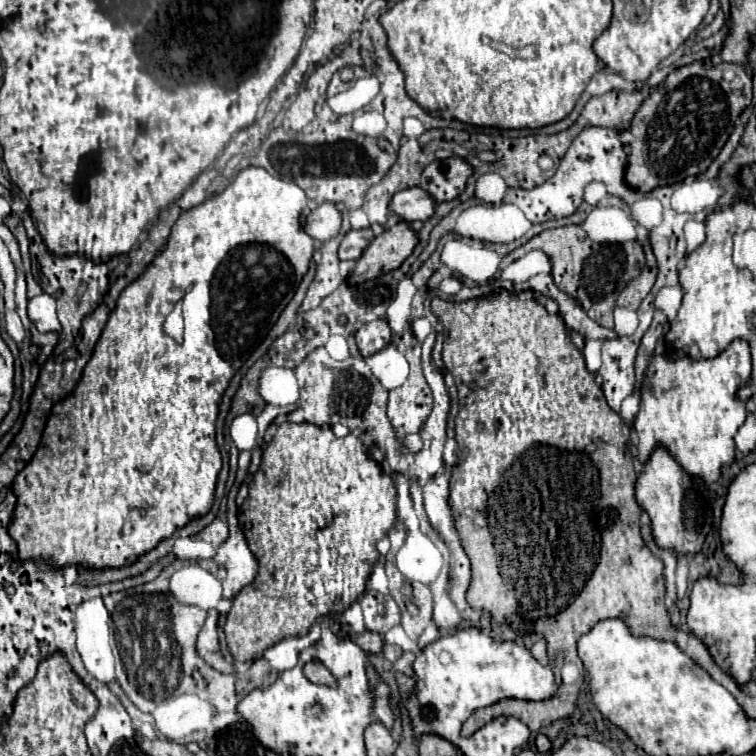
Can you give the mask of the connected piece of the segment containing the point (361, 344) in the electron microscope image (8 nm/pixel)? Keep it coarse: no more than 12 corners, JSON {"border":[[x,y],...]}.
{"border":[[374,319],[356,331],[362,357],[384,349],[392,339],[388,321]]}

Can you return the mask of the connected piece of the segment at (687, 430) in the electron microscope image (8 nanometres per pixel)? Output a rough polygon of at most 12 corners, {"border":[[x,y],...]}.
{"border":[[750,347],[654,355],[634,419],[640,461],[660,443],[708,485],[748,415]]}

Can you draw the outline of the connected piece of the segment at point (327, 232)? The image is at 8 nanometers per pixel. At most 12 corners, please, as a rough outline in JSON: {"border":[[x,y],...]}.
{"border":[[322,203],[306,217],[304,231],[316,241],[338,235],[336,205]]}

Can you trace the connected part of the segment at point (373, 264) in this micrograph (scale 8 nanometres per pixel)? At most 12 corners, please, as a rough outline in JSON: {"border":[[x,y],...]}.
{"border":[[404,221],[364,249],[348,275],[358,285],[412,253],[418,235]]}

